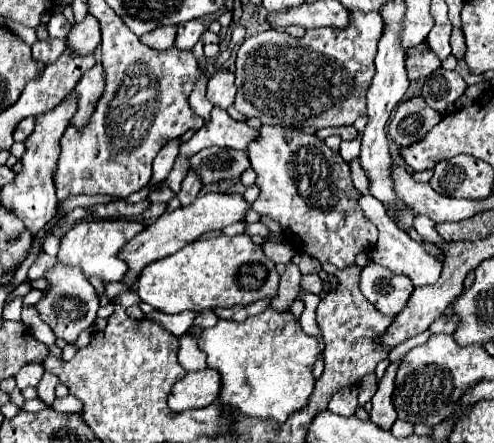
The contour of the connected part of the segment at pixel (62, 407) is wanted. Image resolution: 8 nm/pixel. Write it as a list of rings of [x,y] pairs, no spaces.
[[[67,395],[65,399],[55,399],[51,407],[65,413],[79,413],[83,411],[83,401],[79,401],[75,395]]]

